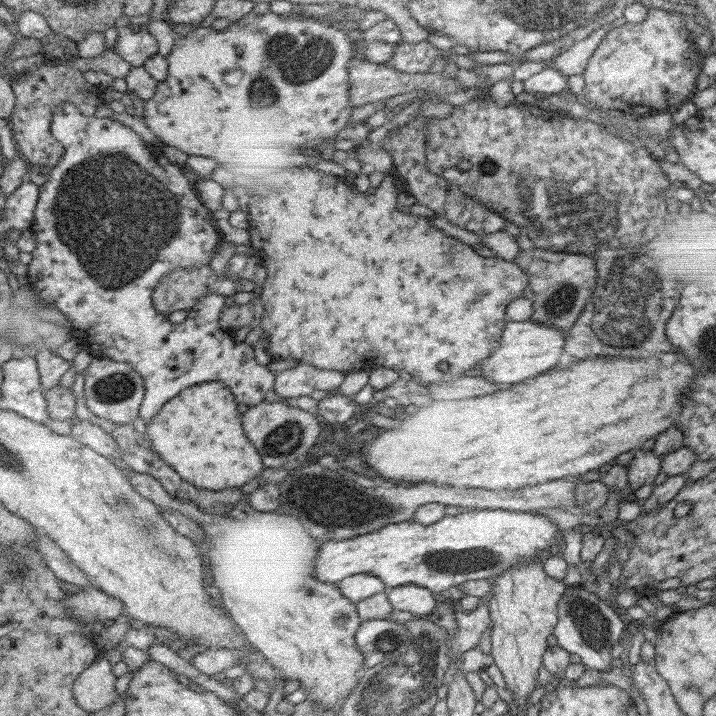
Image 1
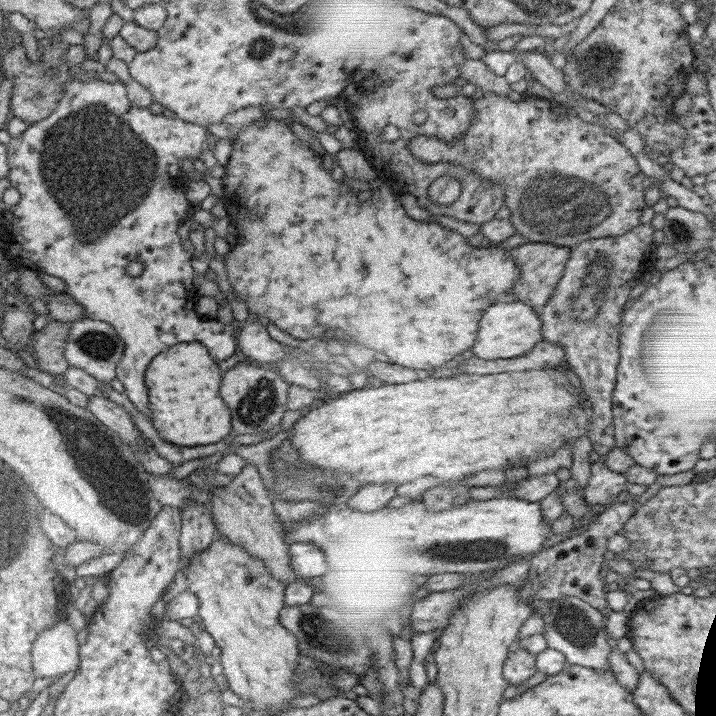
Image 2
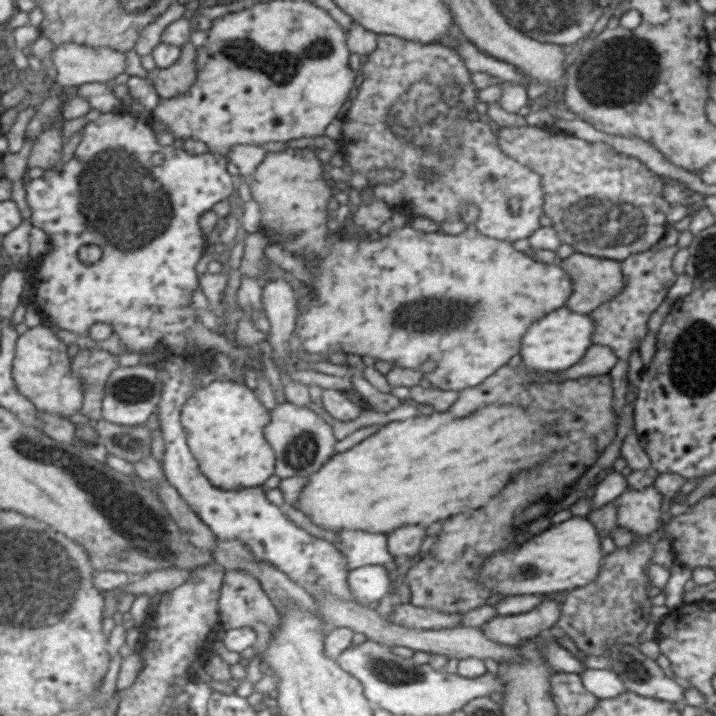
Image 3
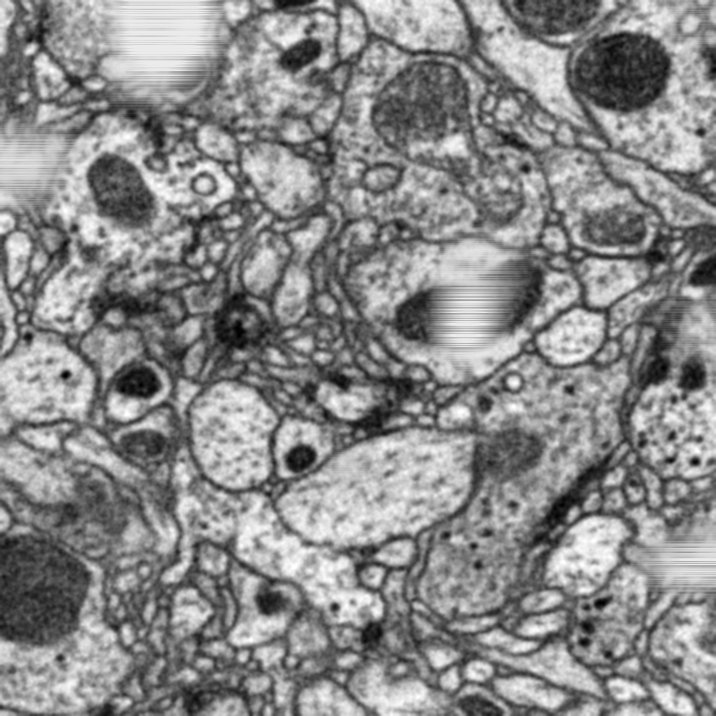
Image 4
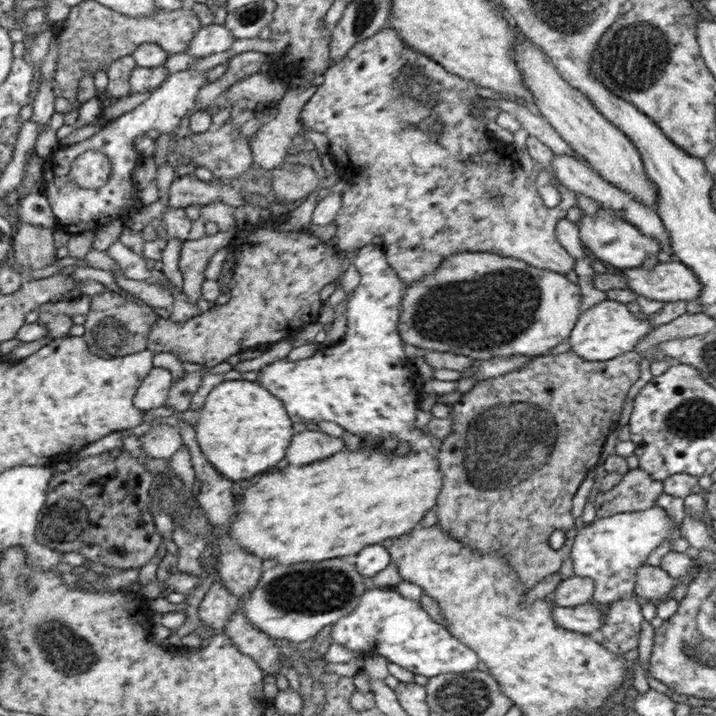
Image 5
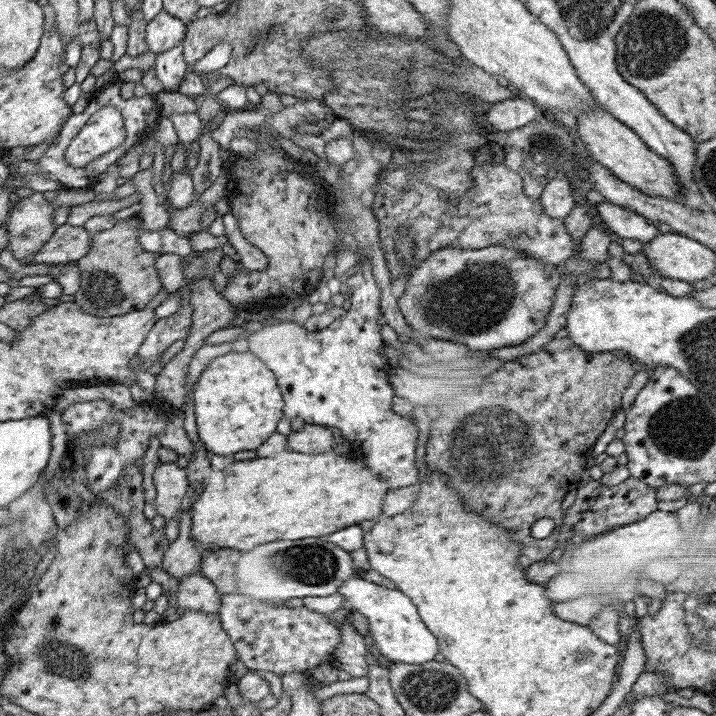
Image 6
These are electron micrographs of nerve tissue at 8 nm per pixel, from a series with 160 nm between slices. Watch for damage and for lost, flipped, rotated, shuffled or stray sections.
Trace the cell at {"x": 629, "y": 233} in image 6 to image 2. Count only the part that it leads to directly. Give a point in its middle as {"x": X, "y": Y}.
{"x": 569, "y": 182}

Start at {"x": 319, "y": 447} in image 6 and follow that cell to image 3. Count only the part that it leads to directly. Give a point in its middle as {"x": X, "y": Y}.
{"x": 302, "y": 440}

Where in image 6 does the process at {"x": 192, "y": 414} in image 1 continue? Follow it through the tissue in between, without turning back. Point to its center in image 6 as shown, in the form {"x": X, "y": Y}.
{"x": 238, "y": 406}

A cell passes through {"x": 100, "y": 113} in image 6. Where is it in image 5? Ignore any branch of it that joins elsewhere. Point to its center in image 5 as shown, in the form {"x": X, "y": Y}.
{"x": 93, "y": 169}

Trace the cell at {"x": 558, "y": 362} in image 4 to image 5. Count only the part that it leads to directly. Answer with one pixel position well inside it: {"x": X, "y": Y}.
{"x": 609, "y": 330}

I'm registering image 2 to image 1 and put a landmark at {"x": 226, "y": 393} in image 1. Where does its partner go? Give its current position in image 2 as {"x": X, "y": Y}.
{"x": 200, "y": 354}

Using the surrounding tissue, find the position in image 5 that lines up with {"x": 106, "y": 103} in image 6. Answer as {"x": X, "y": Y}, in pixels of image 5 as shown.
{"x": 88, "y": 143}

